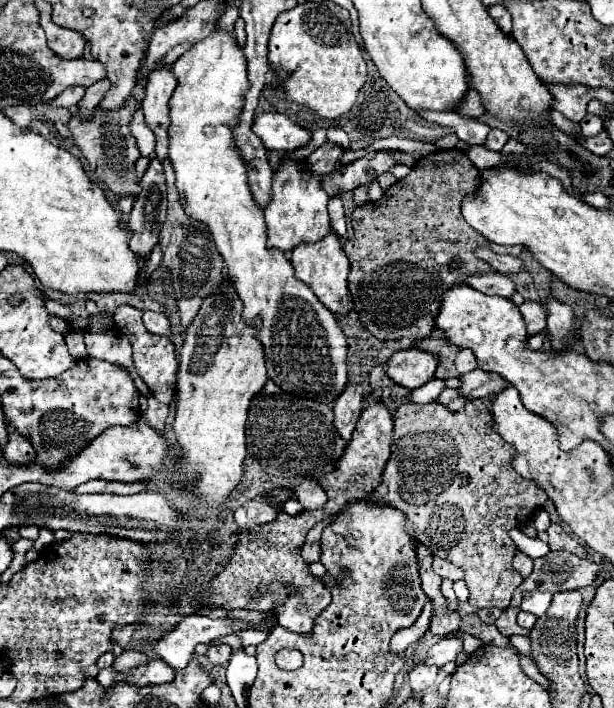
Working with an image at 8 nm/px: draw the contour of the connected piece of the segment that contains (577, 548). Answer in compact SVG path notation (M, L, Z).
M551 523L551 527L549 527L549 541L547 543L549 543L549 547L553 551L569 551L569 553L573 553L577 557L585 557L585 547L579 545L571 535L567 535L563 531L563 527L557 525L557 523Z

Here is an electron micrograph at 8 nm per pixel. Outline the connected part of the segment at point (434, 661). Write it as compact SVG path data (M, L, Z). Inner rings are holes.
M441 639L439 643L435 643L423 657L423 661L419 659L417 663L425 663L425 665L437 665L443 667L449 661L455 661L457 653L463 649L463 643L459 639Z

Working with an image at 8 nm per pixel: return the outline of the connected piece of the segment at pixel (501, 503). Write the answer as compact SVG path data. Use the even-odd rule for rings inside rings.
M481 399L467 401L457 413L435 401L427 405L403 401L395 413L391 457L383 471L383 481L369 495L373 503L399 509L413 525L415 539L423 543L431 555L447 559L465 571L465 583L471 593L469 605L475 609L509 607L515 589L523 583L523 577L513 569L517 545L509 537L509 529L523 529L547 501L547 493L543 489L515 473L511 467L513 453L515 449L511 449L511 445L493 431L491 413Z

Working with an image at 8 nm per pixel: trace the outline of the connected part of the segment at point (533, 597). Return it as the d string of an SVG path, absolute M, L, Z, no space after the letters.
M529 591L523 595L523 601L521 601L521 609L537 617L543 615L549 605L551 605L551 593L543 593L543 591Z

